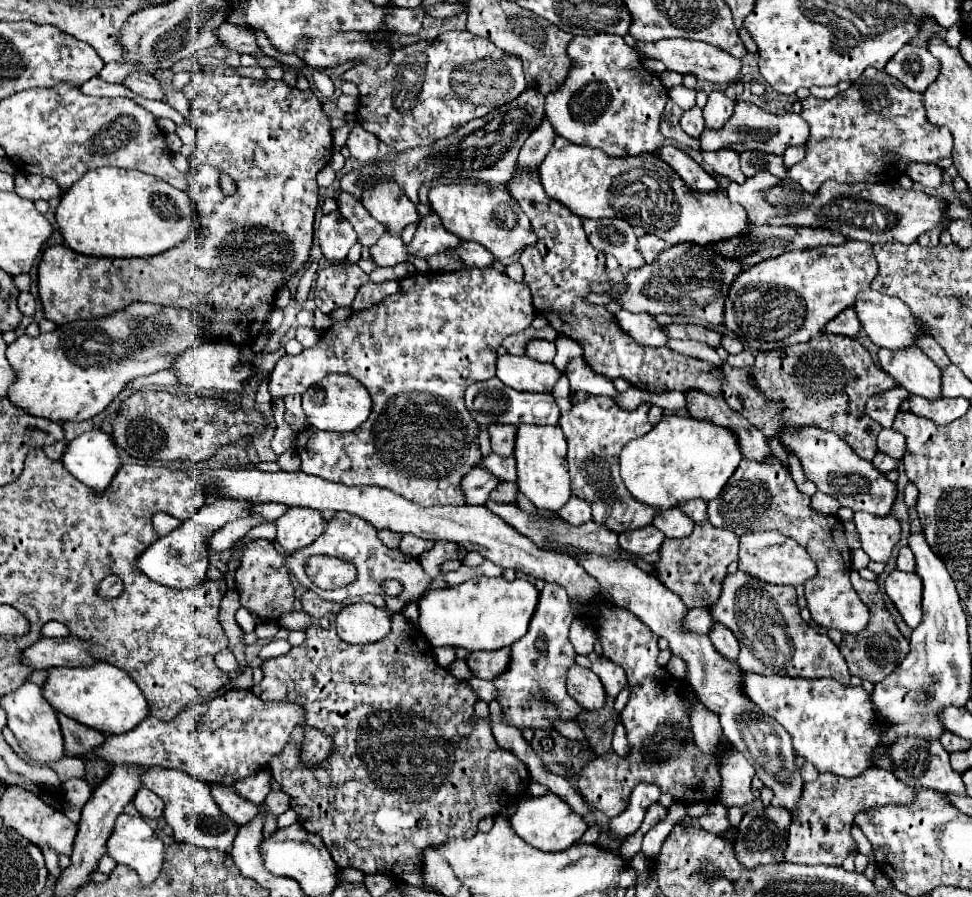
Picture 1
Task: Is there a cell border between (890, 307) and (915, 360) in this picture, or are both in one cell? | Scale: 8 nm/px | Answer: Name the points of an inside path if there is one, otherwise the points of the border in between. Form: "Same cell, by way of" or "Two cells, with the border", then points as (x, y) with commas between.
Two cells, with the border (878, 348), (883, 347), (889, 348), (889, 350), (892, 351), (901, 351), (903, 348), (914, 347), (914, 345), (916, 345)

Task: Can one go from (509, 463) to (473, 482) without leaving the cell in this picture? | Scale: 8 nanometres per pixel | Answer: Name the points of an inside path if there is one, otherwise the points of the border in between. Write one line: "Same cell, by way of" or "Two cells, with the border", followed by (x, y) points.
Two cells, with the border (479, 465), (479, 468), (483, 468), (483, 470), (490, 472), (497, 480), (500, 481)

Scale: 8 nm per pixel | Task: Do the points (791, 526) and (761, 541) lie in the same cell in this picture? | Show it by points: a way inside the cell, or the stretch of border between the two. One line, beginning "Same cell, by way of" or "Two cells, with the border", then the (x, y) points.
Two cells, with the border (740, 537), (744, 533), (779, 531), (787, 536), (787, 538), (795, 540), (797, 544), (803, 546), (809, 553), (817, 567), (816, 575)

